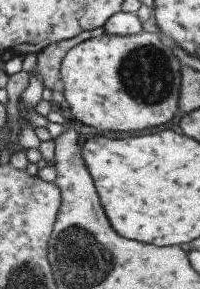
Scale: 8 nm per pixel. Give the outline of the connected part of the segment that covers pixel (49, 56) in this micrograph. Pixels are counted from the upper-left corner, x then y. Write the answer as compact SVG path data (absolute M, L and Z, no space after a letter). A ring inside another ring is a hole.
M101 28L96 30L79 32L74 38L61 40L56 44L50 44L43 48L36 56L36 66L32 70L32 74L38 74L42 80L42 86L51 90L59 88L59 66L62 57L79 42L83 40L100 36L104 33Z

